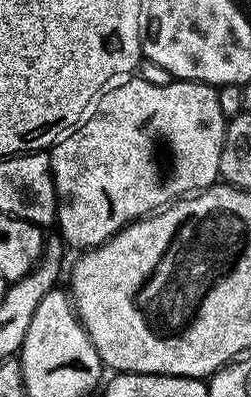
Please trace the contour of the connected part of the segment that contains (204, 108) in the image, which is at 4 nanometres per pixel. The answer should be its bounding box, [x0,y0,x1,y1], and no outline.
[49,77,228,251]

